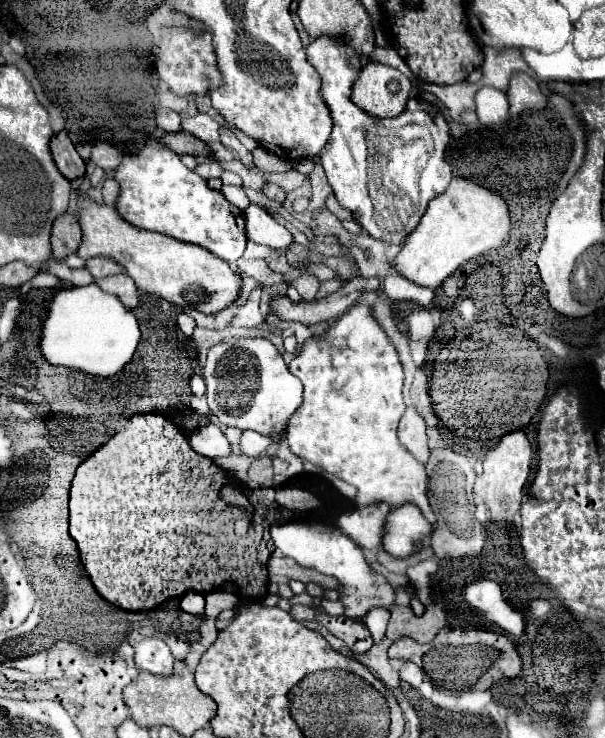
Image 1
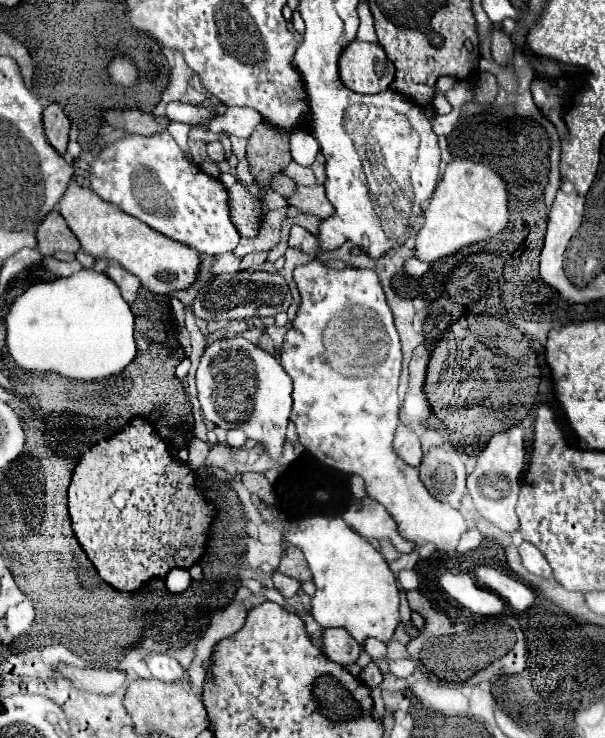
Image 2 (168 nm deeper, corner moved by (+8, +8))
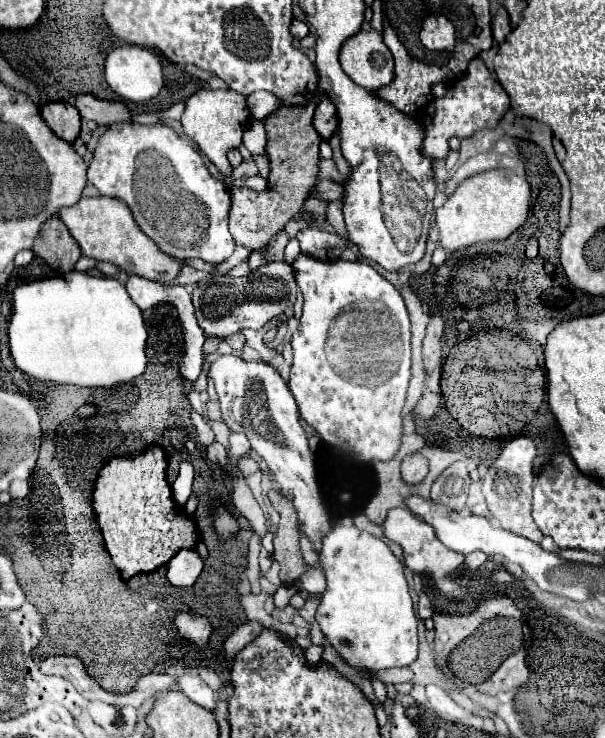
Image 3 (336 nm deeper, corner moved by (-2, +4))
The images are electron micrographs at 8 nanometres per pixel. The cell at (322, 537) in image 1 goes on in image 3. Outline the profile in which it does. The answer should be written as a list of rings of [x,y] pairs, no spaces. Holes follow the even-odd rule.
[[[338,522],[324,538],[320,550],[320,566],[326,576],[326,592],[322,594],[320,606],[316,610],[316,622],[320,624],[328,644],[332,644],[338,654],[354,668],[370,668],[374,672],[388,670],[396,666],[410,666],[418,654],[418,636],[416,636],[416,616],[412,610],[412,598],[408,594],[408,584],[402,572],[402,562],[392,554],[392,550],[370,532],[360,528],[346,526]],[[342,640],[350,642],[350,648],[344,650]]]

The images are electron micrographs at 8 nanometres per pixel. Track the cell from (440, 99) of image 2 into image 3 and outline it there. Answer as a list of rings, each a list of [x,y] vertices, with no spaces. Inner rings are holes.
[[[480,58],[472,60],[466,76],[460,78],[460,82],[450,84],[444,98],[434,98],[434,102],[426,108],[426,112],[420,112],[418,120],[424,124],[426,134],[438,140],[438,142],[424,142],[422,146],[424,154],[430,158],[444,158],[448,154],[448,140],[452,136],[466,138],[480,128],[494,128],[508,106],[510,106],[508,94],[498,84],[498,80],[492,76],[484,60]]]

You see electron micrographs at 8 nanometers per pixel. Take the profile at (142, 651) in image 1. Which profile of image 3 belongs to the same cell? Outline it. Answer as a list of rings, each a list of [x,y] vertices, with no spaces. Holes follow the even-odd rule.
[[[182,672],[176,676],[176,686],[196,704],[214,710],[216,708],[216,698],[214,698],[214,690],[208,688],[202,678],[194,672]]]

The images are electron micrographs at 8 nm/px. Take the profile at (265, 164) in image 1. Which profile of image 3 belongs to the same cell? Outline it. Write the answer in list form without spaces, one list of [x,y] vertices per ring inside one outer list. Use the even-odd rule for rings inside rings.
[[[314,102],[304,108],[278,108],[272,116],[266,118],[266,156],[270,160],[268,190],[256,192],[247,187],[232,187],[230,208],[230,232],[236,244],[242,244],[250,250],[266,248],[270,238],[278,234],[284,224],[302,208],[304,200],[310,194],[310,188],[318,180],[318,144],[320,136],[312,128]]]

